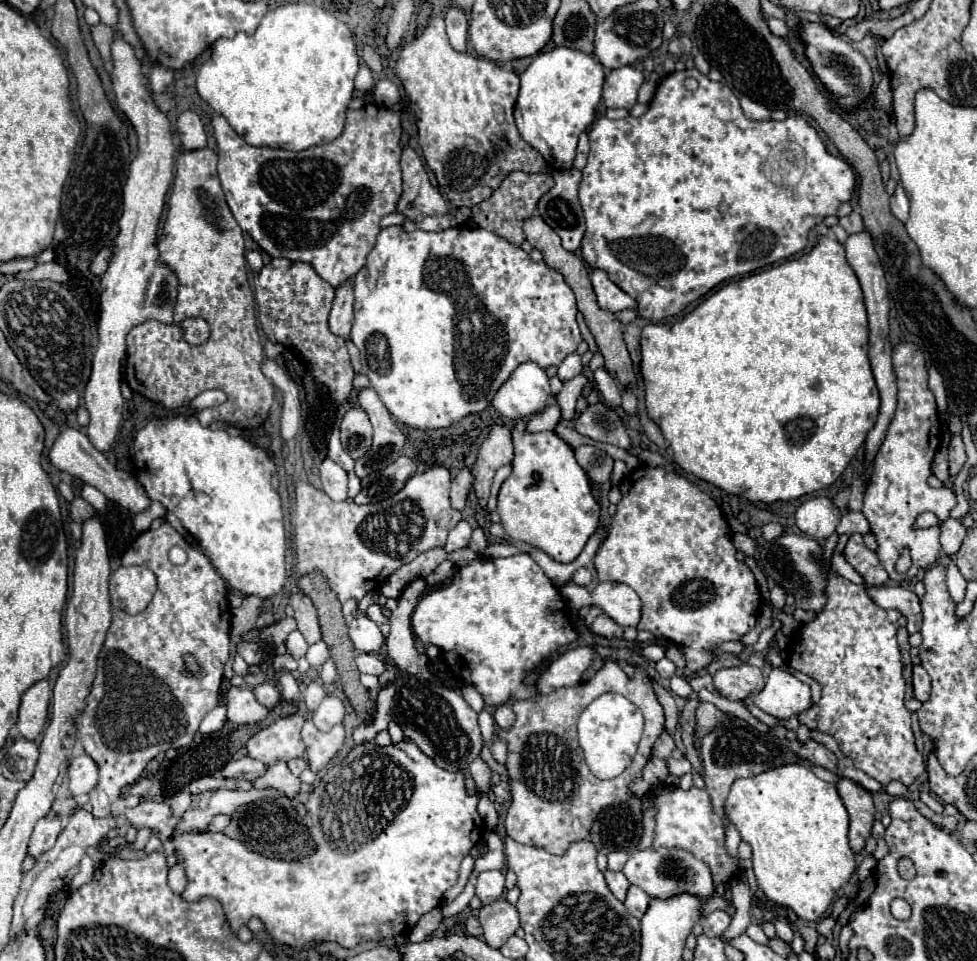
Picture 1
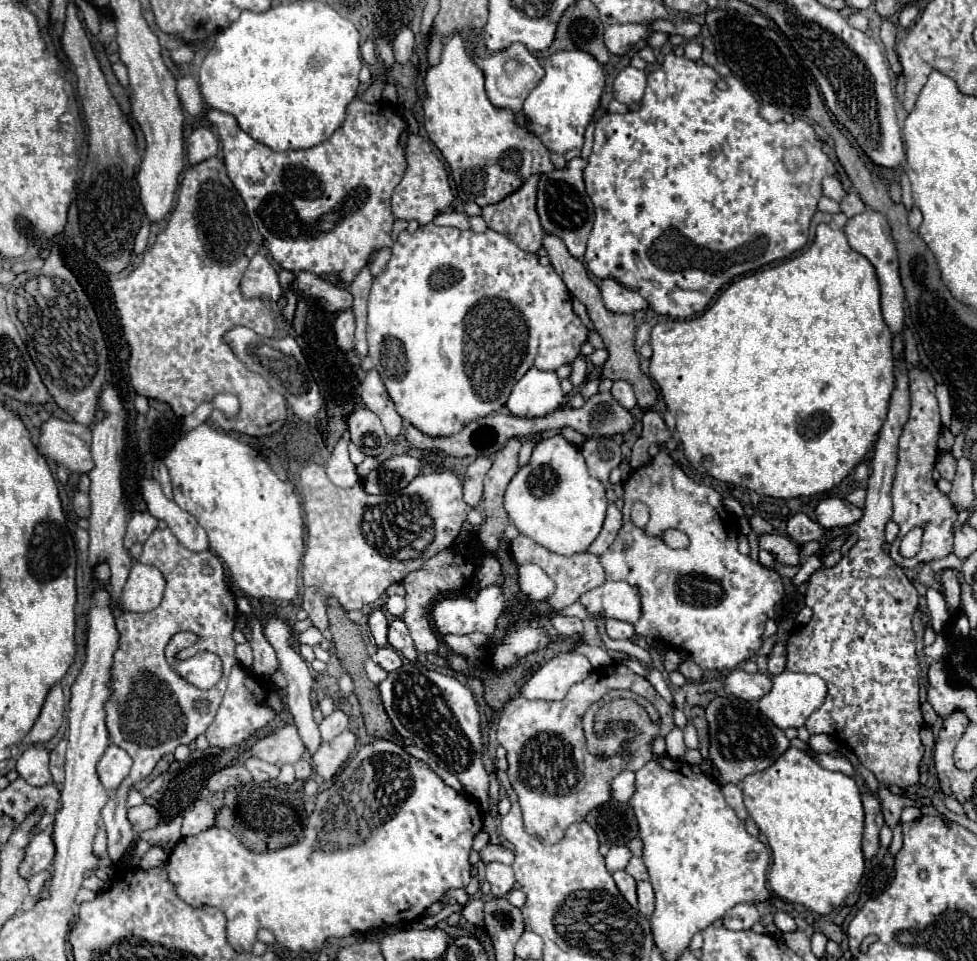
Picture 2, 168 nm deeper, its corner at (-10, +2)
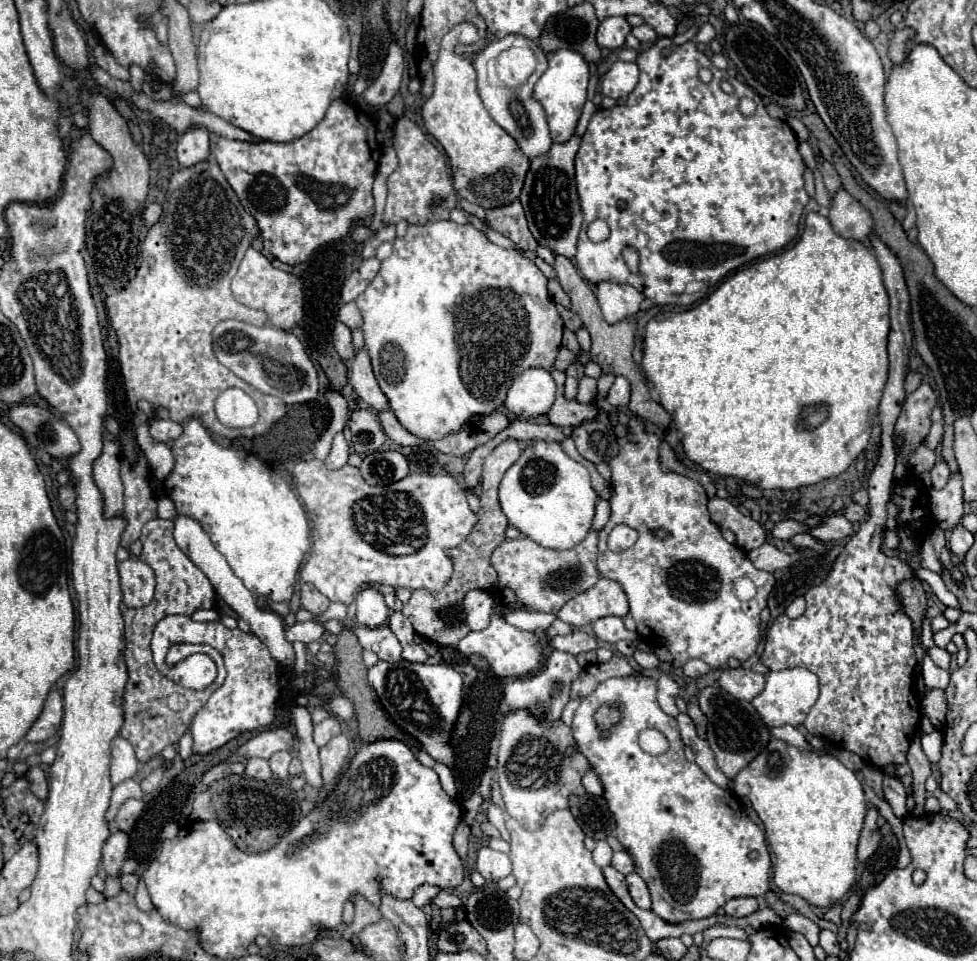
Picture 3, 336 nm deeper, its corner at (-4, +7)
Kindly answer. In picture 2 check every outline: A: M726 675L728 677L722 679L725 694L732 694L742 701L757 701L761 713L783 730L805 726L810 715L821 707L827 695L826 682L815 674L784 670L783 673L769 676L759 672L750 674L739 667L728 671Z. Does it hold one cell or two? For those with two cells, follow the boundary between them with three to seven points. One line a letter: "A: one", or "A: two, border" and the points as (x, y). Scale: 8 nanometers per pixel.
A: two, border (771, 676), (771, 689), (756, 700)

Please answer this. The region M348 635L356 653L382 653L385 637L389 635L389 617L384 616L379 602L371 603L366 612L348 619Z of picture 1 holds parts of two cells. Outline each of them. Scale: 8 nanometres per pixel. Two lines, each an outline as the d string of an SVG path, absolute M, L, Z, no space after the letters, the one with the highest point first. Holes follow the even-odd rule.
M379 602L371 603L371 605L369 605L366 608L366 612L364 613L365 615L367 615L369 619L374 621L374 623L378 625L382 633L382 636L387 637L389 635L390 631L389 617L384 616L384 612L382 612L382 607L380 607Z
M357 613L348 619L348 635L355 647L356 653L382 653L385 646L385 637L365 613Z

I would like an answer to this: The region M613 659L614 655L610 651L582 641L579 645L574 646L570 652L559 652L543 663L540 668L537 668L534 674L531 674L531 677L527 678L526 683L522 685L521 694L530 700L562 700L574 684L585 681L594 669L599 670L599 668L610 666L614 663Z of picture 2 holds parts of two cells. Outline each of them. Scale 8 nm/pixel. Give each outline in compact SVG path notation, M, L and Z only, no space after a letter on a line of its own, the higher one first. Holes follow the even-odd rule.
M581 642L579 645L574 646L571 650L572 653L584 655L592 664L593 669L599 670L599 668L610 666L614 662L614 655L608 650L604 650L600 646L590 645L585 642Z
M559 652L527 678L521 694L530 700L562 700L574 684L585 681L593 670L584 655Z

